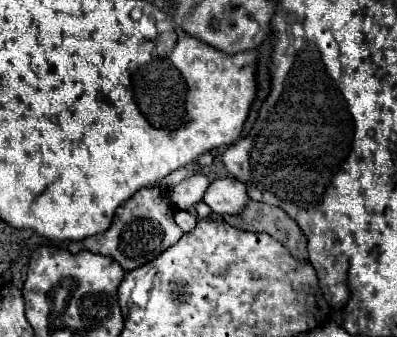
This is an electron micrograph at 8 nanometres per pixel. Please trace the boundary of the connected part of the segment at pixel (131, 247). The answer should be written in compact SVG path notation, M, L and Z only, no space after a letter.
M160 186L142 188L116 210L112 226L106 232L96 234L94 238L84 240L84 242L68 242L68 250L72 254L76 254L80 250L90 250L90 252L110 256L126 272L140 268L140 266L152 262L154 258L158 258L162 252L166 252L170 246L174 246L184 236L184 232L174 222L174 214L176 214L176 210L174 210L172 202L168 200L166 188L160 188Z

